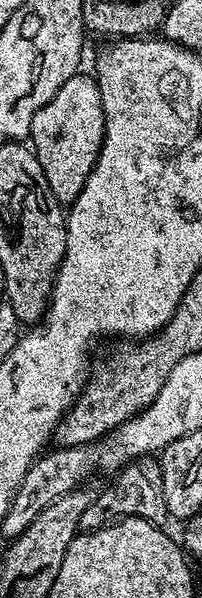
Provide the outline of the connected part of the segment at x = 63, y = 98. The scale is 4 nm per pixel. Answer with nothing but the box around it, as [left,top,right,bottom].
[29,74,107,205]

